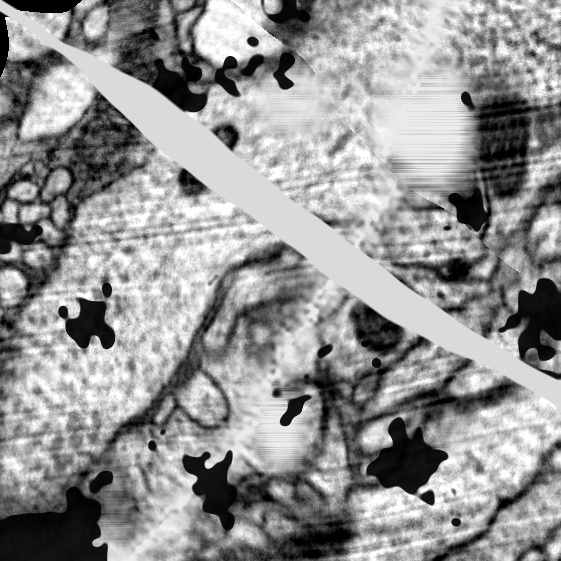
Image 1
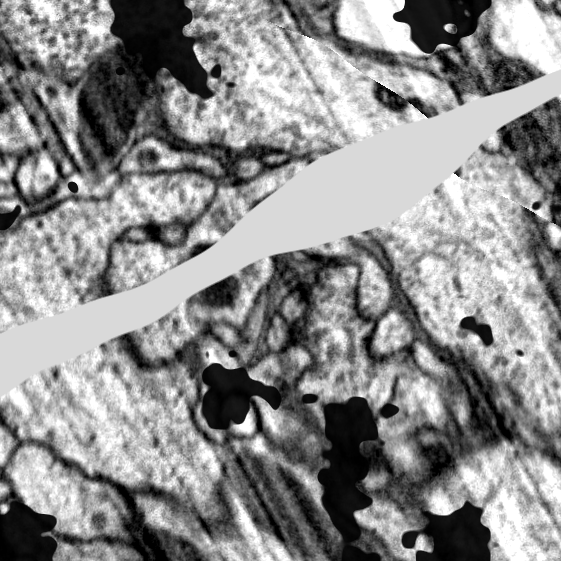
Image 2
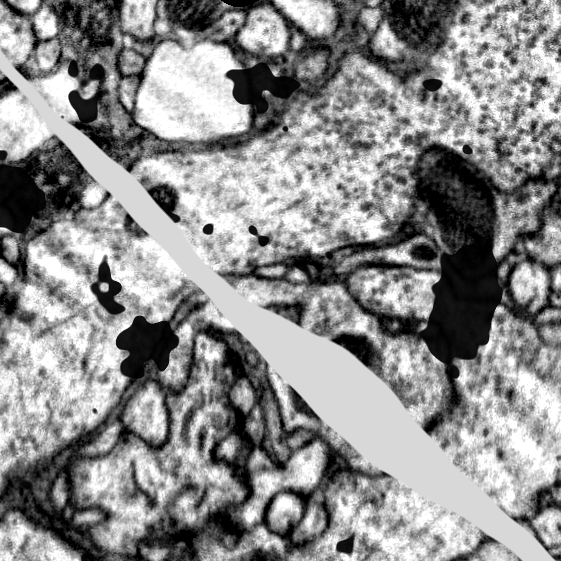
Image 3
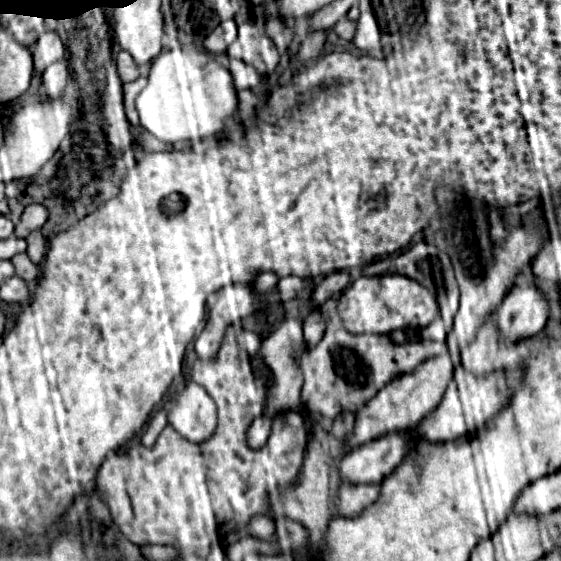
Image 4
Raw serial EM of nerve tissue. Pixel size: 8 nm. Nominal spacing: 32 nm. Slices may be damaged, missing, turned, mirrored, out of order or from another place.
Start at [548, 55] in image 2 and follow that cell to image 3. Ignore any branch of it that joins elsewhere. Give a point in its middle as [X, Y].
[18, 124]

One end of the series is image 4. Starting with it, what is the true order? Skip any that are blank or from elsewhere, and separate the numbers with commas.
4, 1, 3, 2

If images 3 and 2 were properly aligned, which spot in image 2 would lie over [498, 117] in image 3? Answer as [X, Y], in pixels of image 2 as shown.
[82, 10]

